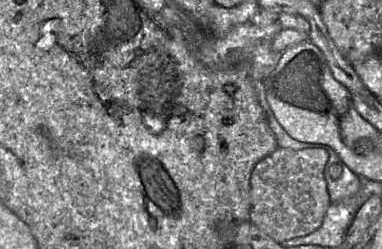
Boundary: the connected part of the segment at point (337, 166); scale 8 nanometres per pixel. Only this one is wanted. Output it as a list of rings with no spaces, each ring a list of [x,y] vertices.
[[[320,145],[328,152],[328,162],[324,168],[331,203],[337,203],[345,197],[352,196],[361,187],[361,178],[352,172],[331,148]]]

